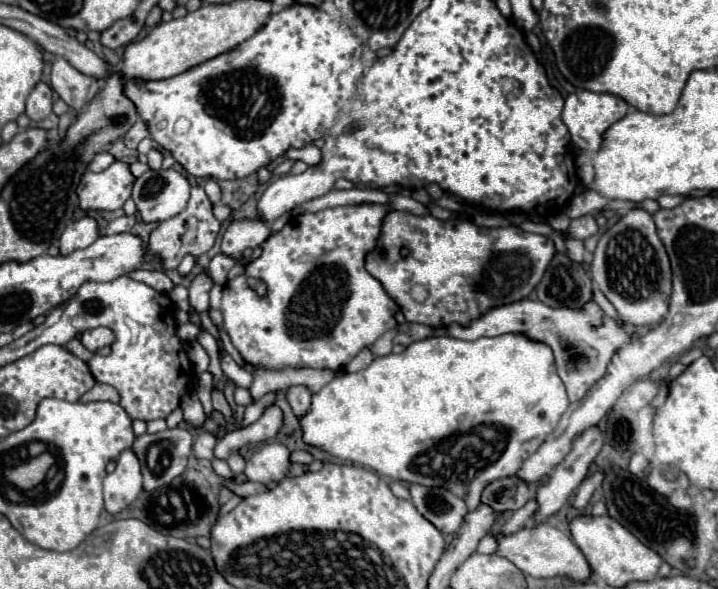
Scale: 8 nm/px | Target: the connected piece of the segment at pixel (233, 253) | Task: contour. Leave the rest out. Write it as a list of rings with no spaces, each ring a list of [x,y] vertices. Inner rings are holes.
[[[231,220],[223,234],[221,254],[239,260],[247,248],[257,248],[269,238],[269,226],[263,220]]]

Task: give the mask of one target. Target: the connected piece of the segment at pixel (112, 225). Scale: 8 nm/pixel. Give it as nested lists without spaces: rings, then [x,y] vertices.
[[[125,216],[117,218],[108,223],[107,227],[100,231],[99,236],[111,235],[114,233],[130,232],[136,223],[136,216]]]

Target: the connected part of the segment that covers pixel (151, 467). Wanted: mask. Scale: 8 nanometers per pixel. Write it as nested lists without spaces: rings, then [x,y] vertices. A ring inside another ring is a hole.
[[[181,426],[167,428],[167,430],[157,432],[157,434],[137,436],[135,442],[133,442],[133,450],[135,450],[135,454],[139,456],[139,462],[141,462],[143,488],[145,490],[155,490],[155,488],[171,484],[177,476],[181,476],[185,466],[187,466],[187,460],[189,460],[191,452],[193,452],[193,442],[195,442],[195,436],[191,434],[191,430],[181,428]]]

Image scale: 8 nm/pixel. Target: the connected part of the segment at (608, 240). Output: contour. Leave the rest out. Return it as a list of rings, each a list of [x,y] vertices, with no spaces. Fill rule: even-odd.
[[[631,208],[599,238],[591,262],[591,278],[625,322],[651,326],[663,320],[671,296],[671,264],[649,212]]]

